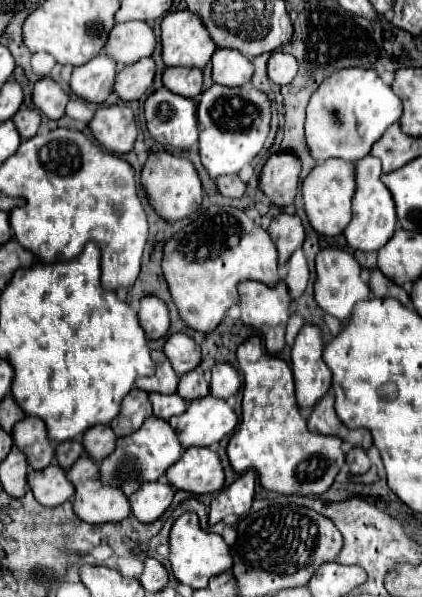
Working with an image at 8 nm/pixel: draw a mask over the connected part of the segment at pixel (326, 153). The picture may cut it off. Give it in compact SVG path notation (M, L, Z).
M340 69L338 73L332 73L322 81L322 85L314 91L310 97L308 109L306 109L306 141L310 147L310 153L314 159L344 159L344 161L358 161L366 157L372 149L372 145L384 135L384 131L400 121L402 117L402 101L394 95L394 91L378 77L372 69Z

